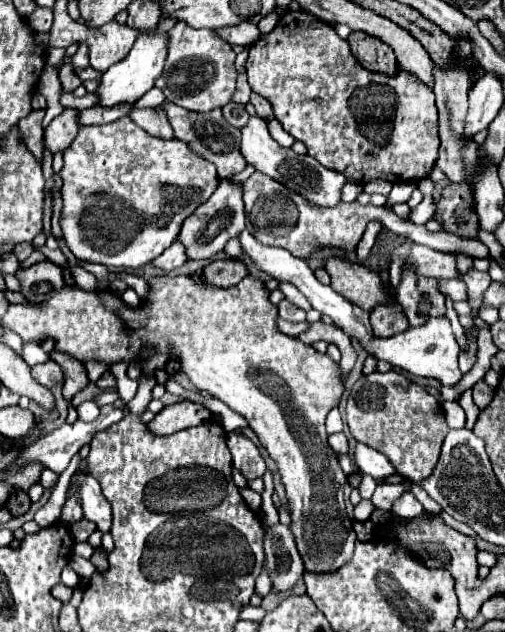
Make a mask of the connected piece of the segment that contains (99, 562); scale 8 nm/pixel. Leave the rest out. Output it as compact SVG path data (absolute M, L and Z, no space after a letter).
M97 548L94 550L90 561L96 567L99 572L104 572L108 569L109 564L107 560L107 553L102 548Z

